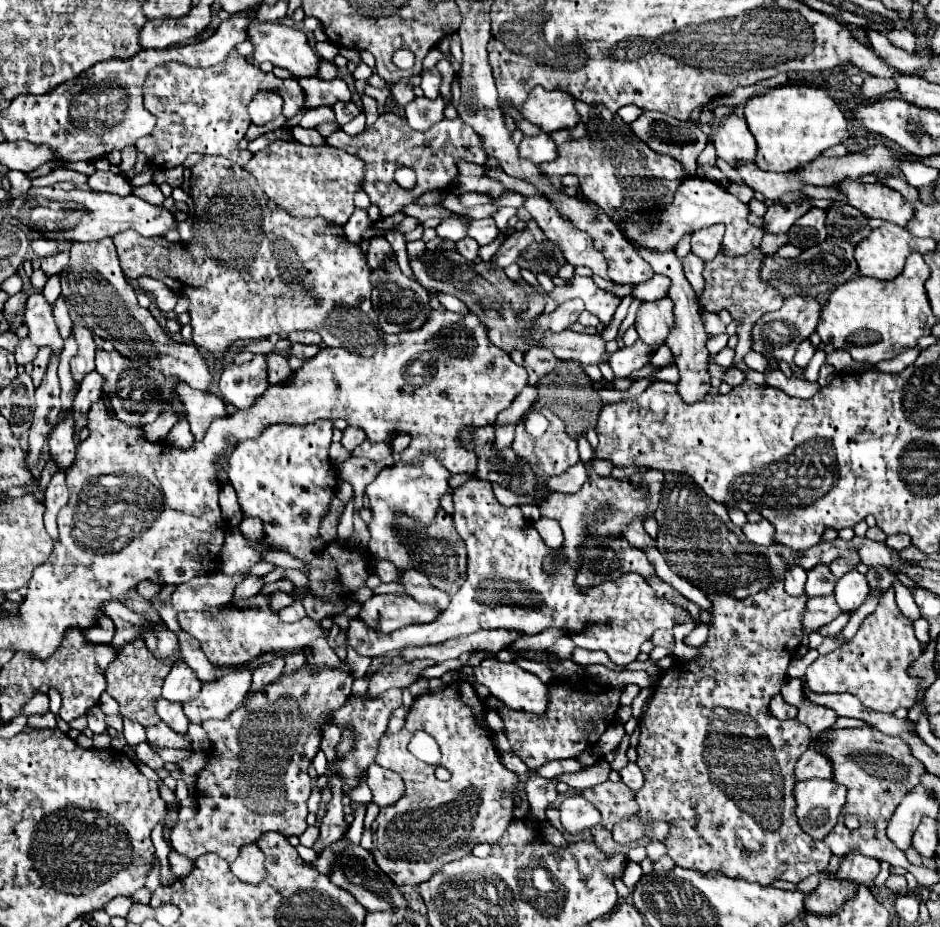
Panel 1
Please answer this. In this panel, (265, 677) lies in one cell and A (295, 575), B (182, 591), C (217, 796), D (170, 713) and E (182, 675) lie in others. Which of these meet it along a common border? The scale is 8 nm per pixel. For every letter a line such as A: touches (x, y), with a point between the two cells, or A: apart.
A: apart
B: apart
C: touches (264, 688)
D: apart
E: apart

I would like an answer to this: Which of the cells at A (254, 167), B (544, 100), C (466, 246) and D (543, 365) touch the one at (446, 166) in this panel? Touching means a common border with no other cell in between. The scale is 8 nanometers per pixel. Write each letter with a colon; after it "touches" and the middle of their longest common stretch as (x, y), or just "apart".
A: touches (362, 161)
B: apart
C: apart
D: apart

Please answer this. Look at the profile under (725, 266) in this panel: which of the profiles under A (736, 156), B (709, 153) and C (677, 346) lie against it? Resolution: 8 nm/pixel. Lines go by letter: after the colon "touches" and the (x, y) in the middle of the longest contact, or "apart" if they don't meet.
A: apart
B: apart
C: touches (699, 305)

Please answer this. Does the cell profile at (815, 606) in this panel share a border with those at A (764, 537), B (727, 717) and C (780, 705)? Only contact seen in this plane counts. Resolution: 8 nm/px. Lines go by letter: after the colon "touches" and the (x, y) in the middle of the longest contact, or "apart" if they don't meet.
A: apart
B: touches (800, 621)
C: apart

